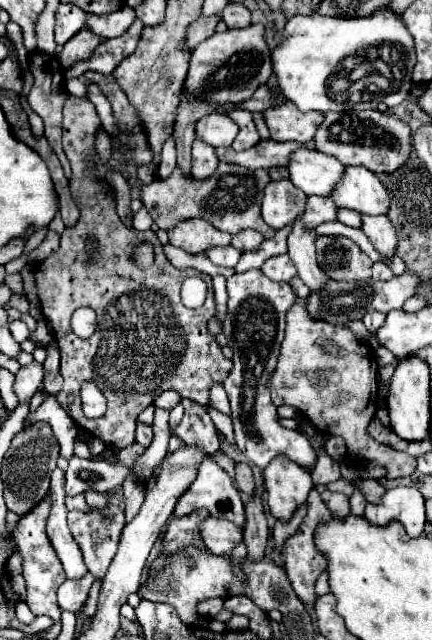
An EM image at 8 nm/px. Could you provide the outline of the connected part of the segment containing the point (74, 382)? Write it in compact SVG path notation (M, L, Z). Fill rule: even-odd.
M69 97L65 101L65 107L63 107L63 151L65 151L67 159L71 161L73 179L71 179L69 187L71 187L73 199L77 201L77 205L81 209L81 219L75 227L65 229L65 233L61 237L61 247L51 257L47 257L43 263L35 265L35 277L37 277L37 295L39 295L39 301L43 303L43 315L53 325L53 333L59 343L59 351L61 351L59 373L63 377L63 389L55 395L59 405L63 401L63 393L75 395L75 401L69 405L71 419L79 427L83 427L87 431L87 435L101 439L107 447L123 449L123 447L129 447L131 443L135 443L137 415L145 407L153 405L153 401L157 399L157 395L161 395L161 391L167 391L167 389L179 391L181 397L189 397L207 407L209 405L209 389L215 383L225 381L225 375L229 375L233 363L231 363L231 359L227 359L223 355L215 337L207 331L207 323L217 317L211 277L203 275L195 269L187 269L187 271L175 269L169 263L169 259L163 255L163 245L159 243L159 239L155 237L153 231L135 231L135 229L127 229L121 223L117 209L115 209L115 195L111 193L111 185L105 175L113 171L111 161L117 161L117 167L121 169L121 173L127 171L129 163L123 157L119 143L111 143L111 157L107 161L103 161L97 155L95 135L99 129L103 129L103 125L101 125L101 119L91 101L79 99L79 97ZM87 235L93 235L99 243L99 251L95 255L87 255L87 251L85 251ZM139 241L149 243L153 247L155 261L153 261L151 269L139 269L131 259L131 253L139 245ZM195 275L207 283L207 301L199 309L187 309L181 303L179 291L181 291L181 283L187 277L195 277ZM79 307L91 307L97 313L97 321L99 321L97 333L93 333L93 337L89 337L89 339L75 337L69 327L69 319L71 319L73 311ZM87 379L93 381L107 399L107 411L99 419L87 419L81 409L79 393L81 393L83 381L87 381Z

